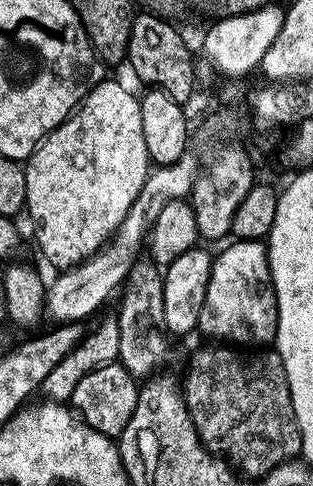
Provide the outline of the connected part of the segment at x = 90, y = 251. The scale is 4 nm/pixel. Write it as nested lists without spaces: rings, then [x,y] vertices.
[[[106,80],[103,84],[95,83],[93,87],[86,93],[85,100],[70,113],[70,117],[64,121],[59,128],[47,134],[46,137],[35,148],[25,161],[26,169],[26,207],[25,211],[30,212],[30,220],[34,223],[34,236],[38,239],[38,248],[42,251],[42,256],[51,264],[52,267],[58,268],[54,270],[65,270],[67,268],[76,268],[85,263],[97,252],[101,252],[107,244],[110,243],[112,237],[117,233],[118,228],[124,222],[126,215],[132,210],[132,202],[136,202],[136,198],[140,194],[140,190],[148,181],[150,176],[150,168],[152,169],[152,161],[148,150],[144,146],[144,130],[142,129],[142,119],[140,118],[140,110],[142,105],[139,97],[126,87],[125,83],[114,80]]]

